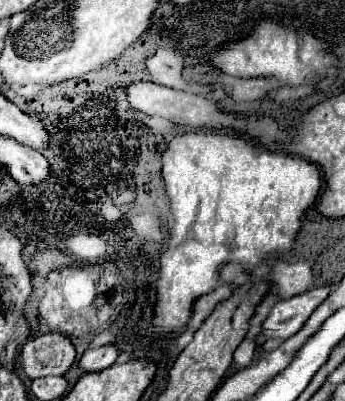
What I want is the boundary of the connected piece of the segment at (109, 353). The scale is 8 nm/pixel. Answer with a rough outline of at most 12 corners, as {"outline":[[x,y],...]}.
{"outline":[[115,346],[89,348],[79,368],[97,372],[117,360]]}

